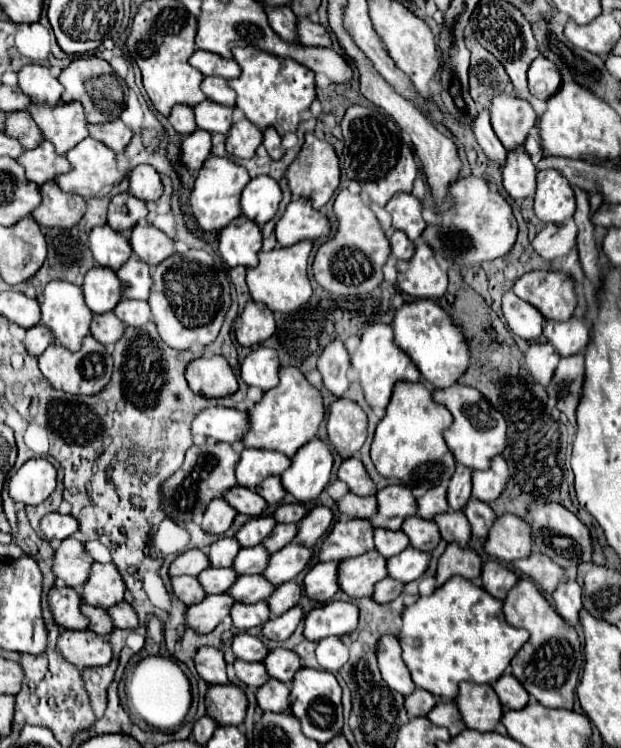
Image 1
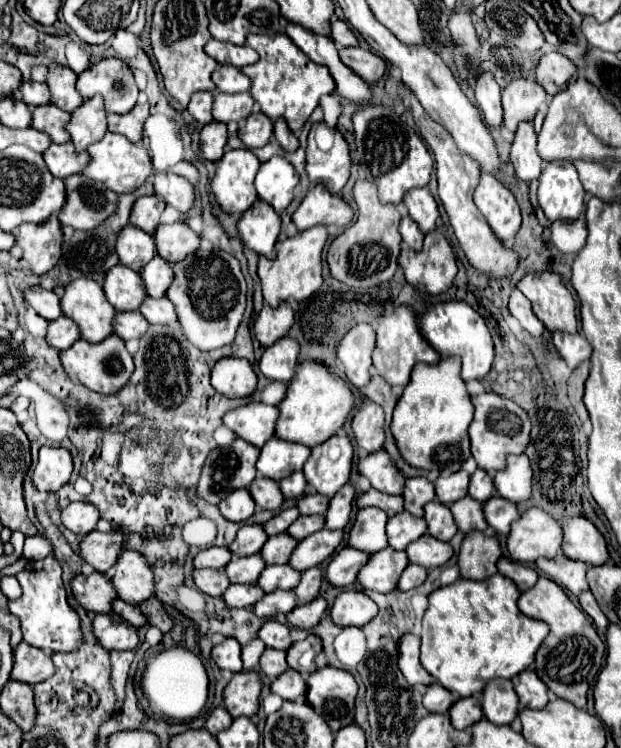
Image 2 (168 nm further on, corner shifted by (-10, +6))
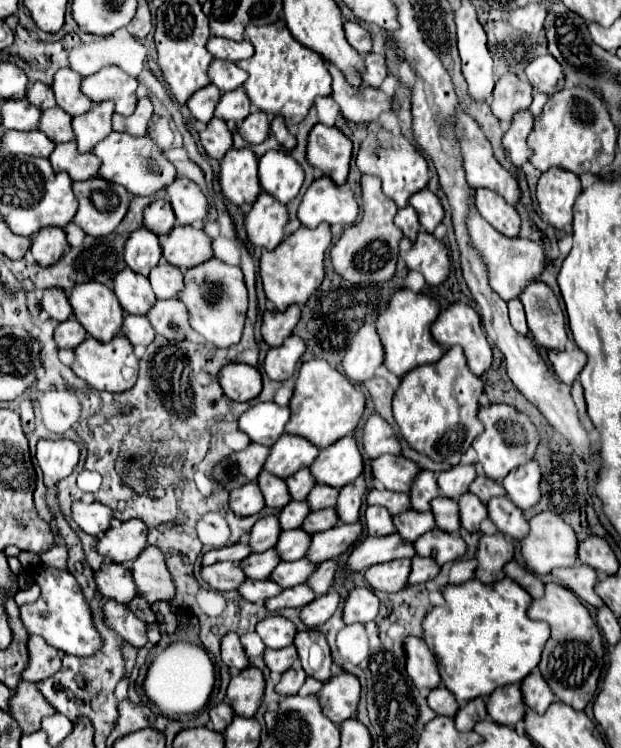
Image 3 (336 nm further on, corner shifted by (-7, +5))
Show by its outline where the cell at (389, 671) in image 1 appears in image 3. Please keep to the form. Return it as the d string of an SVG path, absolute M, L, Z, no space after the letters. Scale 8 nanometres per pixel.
M415 636L405 638L405 656L407 656L407 664L405 664L407 674L419 690L421 688L433 690L441 684L435 656L429 652L427 644L421 638Z

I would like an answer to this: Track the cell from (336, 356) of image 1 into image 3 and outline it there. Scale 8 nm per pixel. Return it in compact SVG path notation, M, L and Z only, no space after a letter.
M363 324L353 336L347 354L343 358L343 370L355 384L375 376L375 370L383 364L383 346L373 324Z

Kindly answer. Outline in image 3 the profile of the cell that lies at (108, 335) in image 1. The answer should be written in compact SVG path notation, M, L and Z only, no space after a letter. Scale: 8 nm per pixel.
M133 314L125 316L119 334L123 334L127 340L131 340L133 346L135 344L149 346L153 342L153 338L155 338L155 330L149 324L147 316L133 316Z

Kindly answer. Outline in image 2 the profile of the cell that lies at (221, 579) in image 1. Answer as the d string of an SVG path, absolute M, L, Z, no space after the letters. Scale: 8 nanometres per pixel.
M260 553L252 557L234 557L226 567L224 573L232 583L256 583L260 573L264 571L266 563Z

